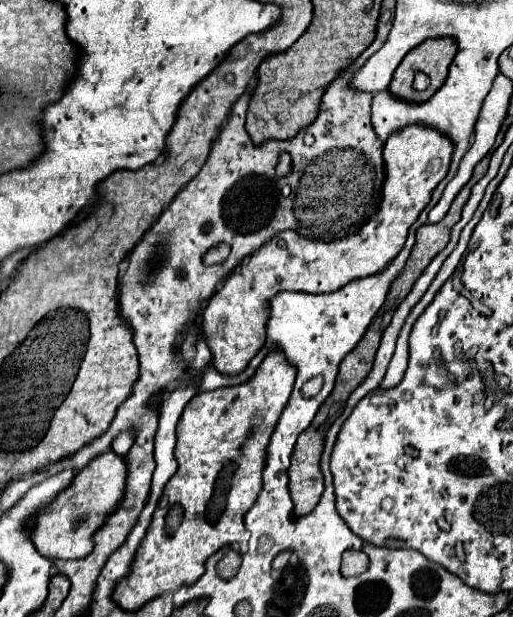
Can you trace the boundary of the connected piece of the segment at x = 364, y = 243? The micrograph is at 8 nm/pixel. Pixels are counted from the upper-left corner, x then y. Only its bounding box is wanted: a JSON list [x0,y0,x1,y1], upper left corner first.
[179,125,451,375]

